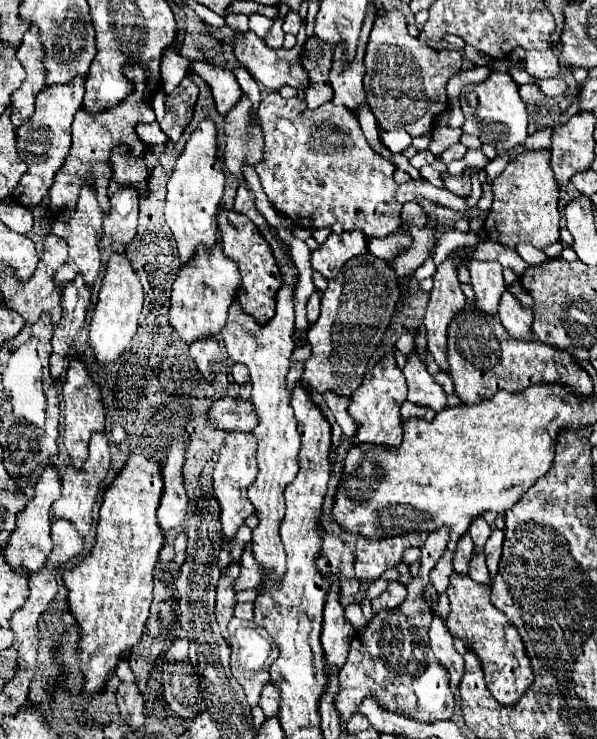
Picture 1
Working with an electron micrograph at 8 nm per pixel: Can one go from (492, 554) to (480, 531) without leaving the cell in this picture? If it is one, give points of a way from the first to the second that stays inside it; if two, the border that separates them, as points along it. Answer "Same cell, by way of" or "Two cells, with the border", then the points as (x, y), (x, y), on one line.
Two cells, with the border (481, 553), (484, 549), (484, 546), (486, 545), (486, 542), (488, 541), (488, 538), (490, 537), (490, 534), (493, 531)

